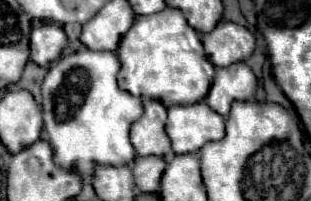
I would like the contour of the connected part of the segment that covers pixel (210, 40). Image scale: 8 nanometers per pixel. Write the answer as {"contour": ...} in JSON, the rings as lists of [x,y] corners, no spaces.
{"contour":[[[218,22],[216,30],[208,32],[202,36],[202,44],[206,50],[206,56],[212,60],[214,66],[230,66],[232,62],[242,62],[246,58],[250,58],[250,54],[254,52],[254,36],[250,34],[250,30],[246,30],[244,26],[238,26],[234,22]]]}

